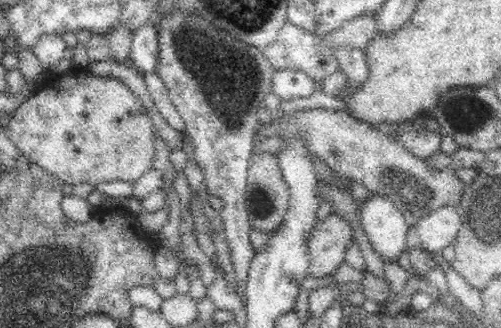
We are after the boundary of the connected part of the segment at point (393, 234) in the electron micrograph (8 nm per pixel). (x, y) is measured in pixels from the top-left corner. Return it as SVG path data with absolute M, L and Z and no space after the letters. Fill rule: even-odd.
M372 193L362 202L360 223L377 254L383 260L397 260L409 226L393 201Z

